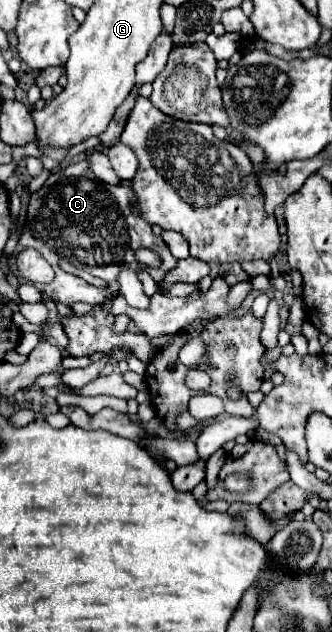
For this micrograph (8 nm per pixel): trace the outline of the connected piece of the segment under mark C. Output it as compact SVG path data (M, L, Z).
M87 161L51 173L45 185L31 195L19 247L33 247L45 257L55 257L55 261L67 259L75 267L105 279L109 285L115 281L121 269L139 269L135 251L141 247L151 249L161 257L161 267L155 269L161 275L167 275L167 271L171 271L171 267L177 263L163 239L153 235L151 225L143 223L139 215L131 215L131 189L123 185L113 187L99 181Z

